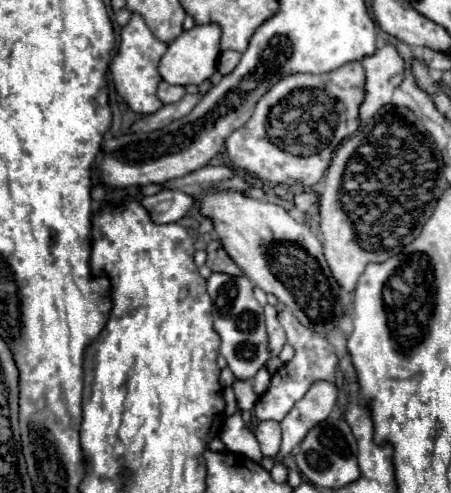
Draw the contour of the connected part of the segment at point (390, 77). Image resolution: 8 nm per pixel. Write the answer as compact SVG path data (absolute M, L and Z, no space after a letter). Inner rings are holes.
M384 44L374 54L362 58L366 70L366 100L360 106L360 118L372 118L392 98L392 92L404 80L404 60L394 44Z

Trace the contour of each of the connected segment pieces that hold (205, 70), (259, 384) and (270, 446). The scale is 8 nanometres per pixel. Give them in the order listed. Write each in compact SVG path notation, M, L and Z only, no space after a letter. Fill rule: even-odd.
M204 24L204 26L194 26L188 32L182 32L174 42L168 44L166 54L160 60L160 76L168 84L202 84L216 72L216 62L220 56L220 28L216 24Z
M260 370L256 376L254 376L254 394L256 396L262 396L270 386L270 374L268 370Z
M264 420L256 424L254 430L263 457L276 458L280 450L280 424L274 420Z

